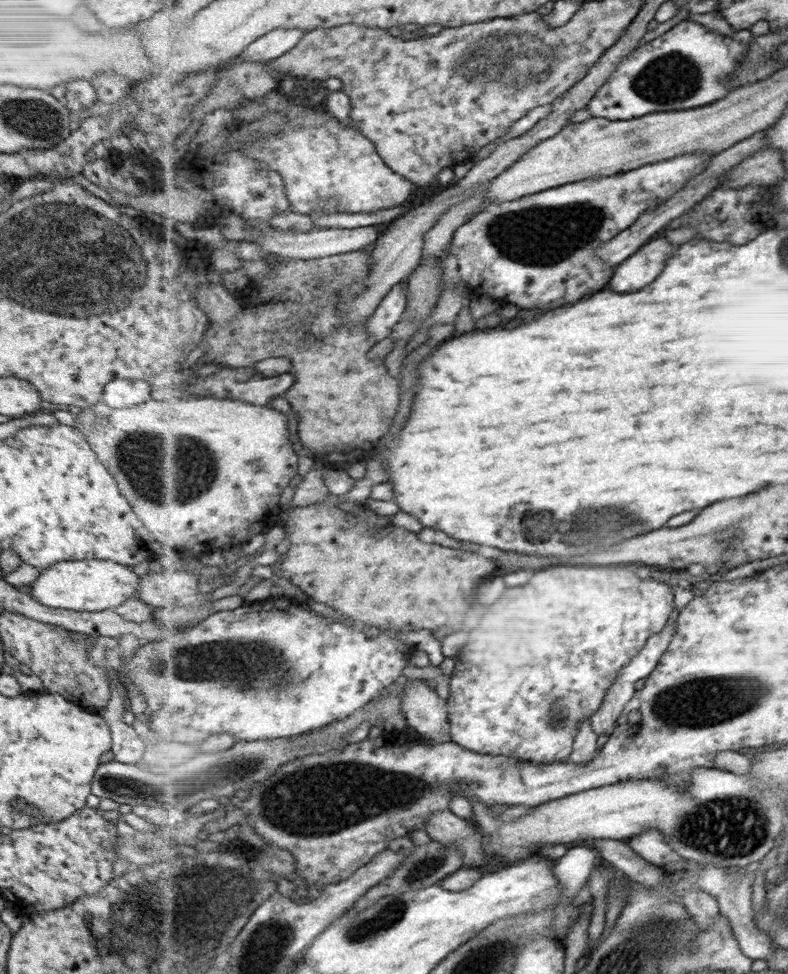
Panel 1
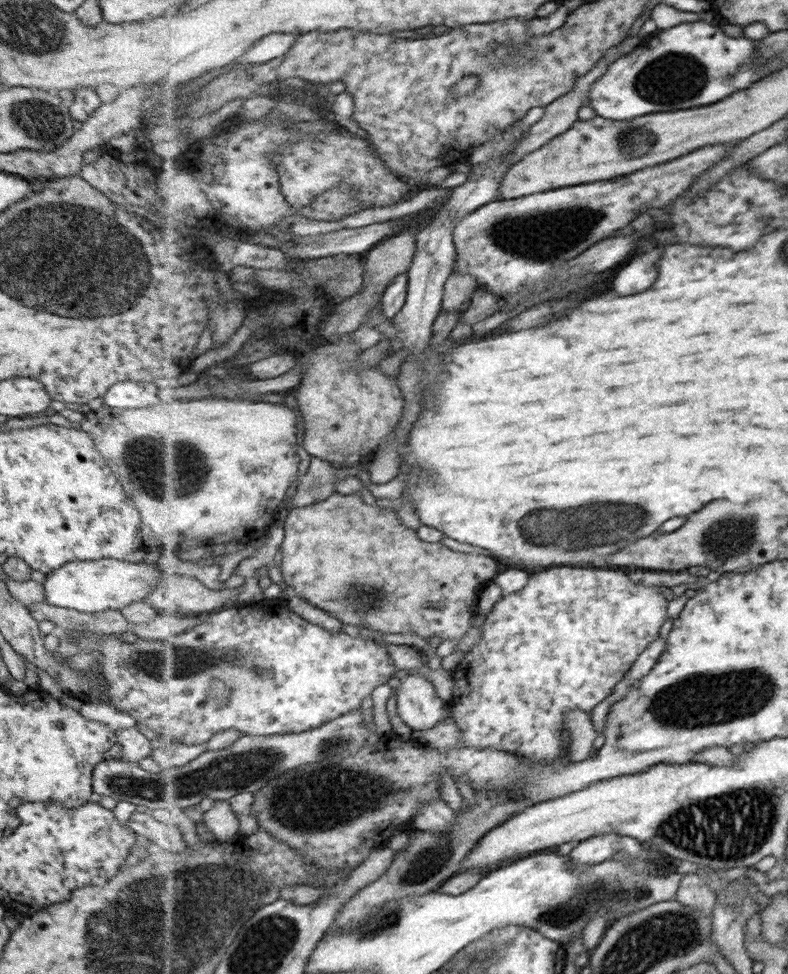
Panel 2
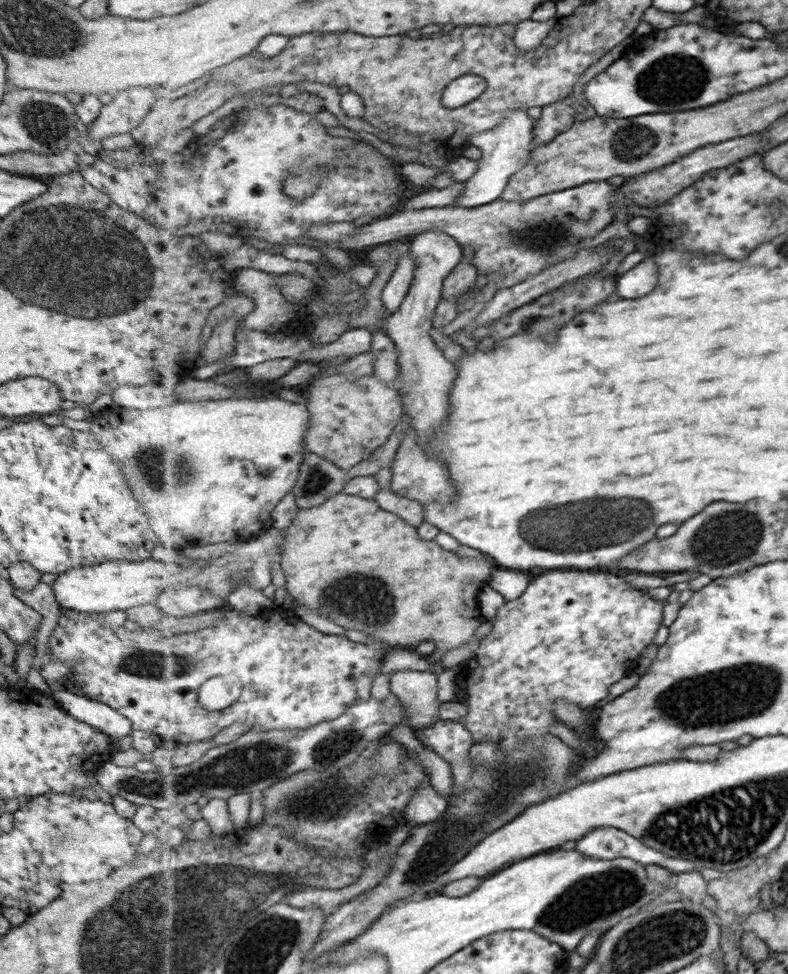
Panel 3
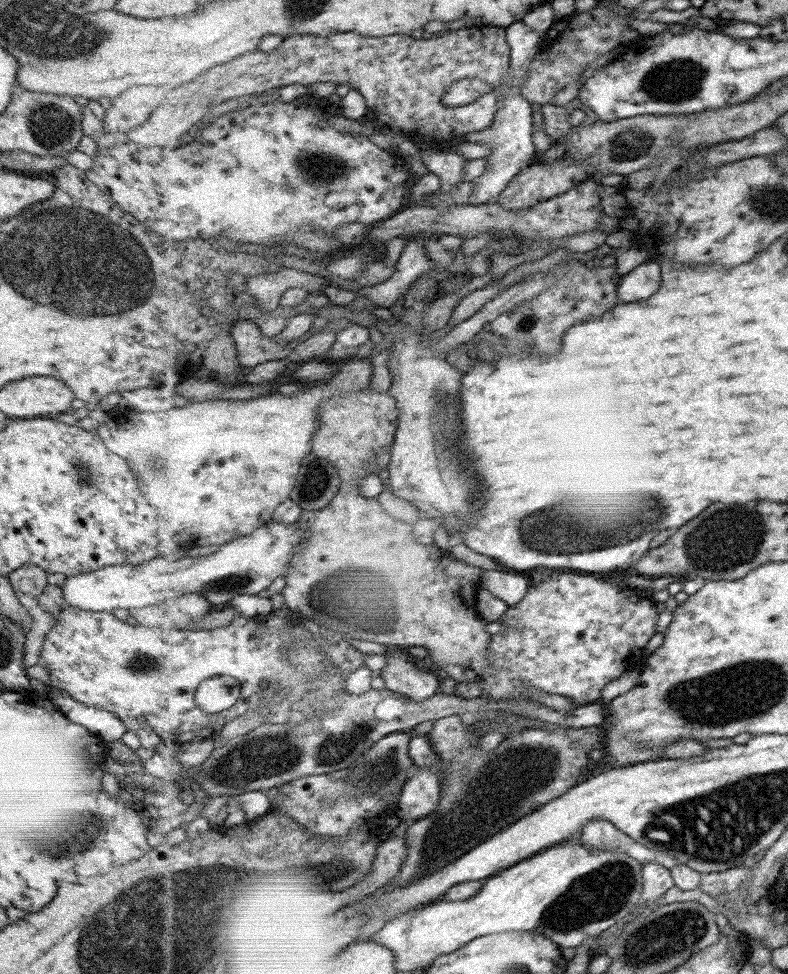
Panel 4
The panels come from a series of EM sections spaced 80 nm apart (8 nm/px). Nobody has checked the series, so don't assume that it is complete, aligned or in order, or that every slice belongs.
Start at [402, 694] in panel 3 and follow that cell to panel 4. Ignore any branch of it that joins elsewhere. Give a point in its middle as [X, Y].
[402, 677]

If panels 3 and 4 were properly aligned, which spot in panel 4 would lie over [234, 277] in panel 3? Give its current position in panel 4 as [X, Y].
[234, 277]

